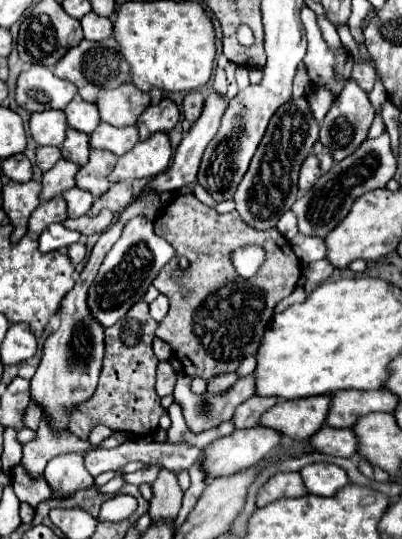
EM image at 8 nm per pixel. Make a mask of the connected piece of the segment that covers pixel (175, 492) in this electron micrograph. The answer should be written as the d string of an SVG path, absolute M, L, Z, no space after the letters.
M160 469L158 479L152 483L152 493L154 493L154 497L150 499L152 519L168 521L176 519L184 495L184 491L178 485L176 473L170 473L170 469Z

